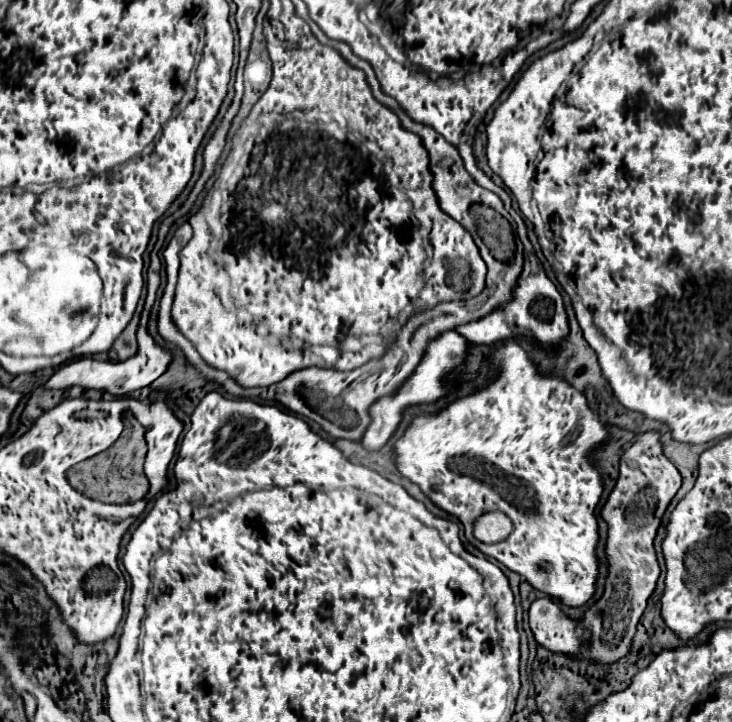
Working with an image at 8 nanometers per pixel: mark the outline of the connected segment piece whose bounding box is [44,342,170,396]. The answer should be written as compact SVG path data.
M138 342L138 352L124 360L124 362L102 362L102 360L92 360L92 358L78 358L72 360L64 366L60 366L44 384L46 390L64 390L72 386L82 386L82 388L94 388L100 392L108 392L112 396L124 396L136 386L148 386L152 380L156 380L168 366L170 354L156 346L154 342Z

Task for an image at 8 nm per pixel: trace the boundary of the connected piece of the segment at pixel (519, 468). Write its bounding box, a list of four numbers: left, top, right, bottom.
[394,342,606,606]

